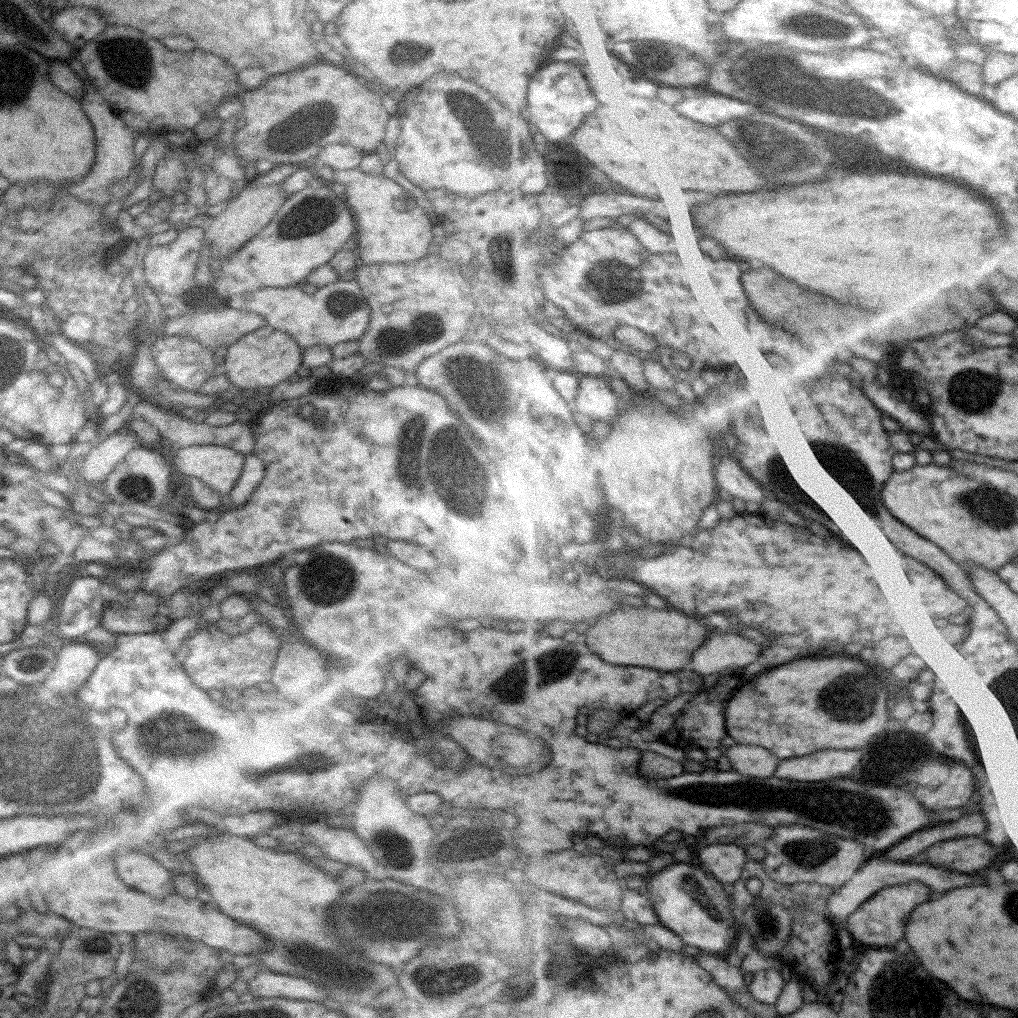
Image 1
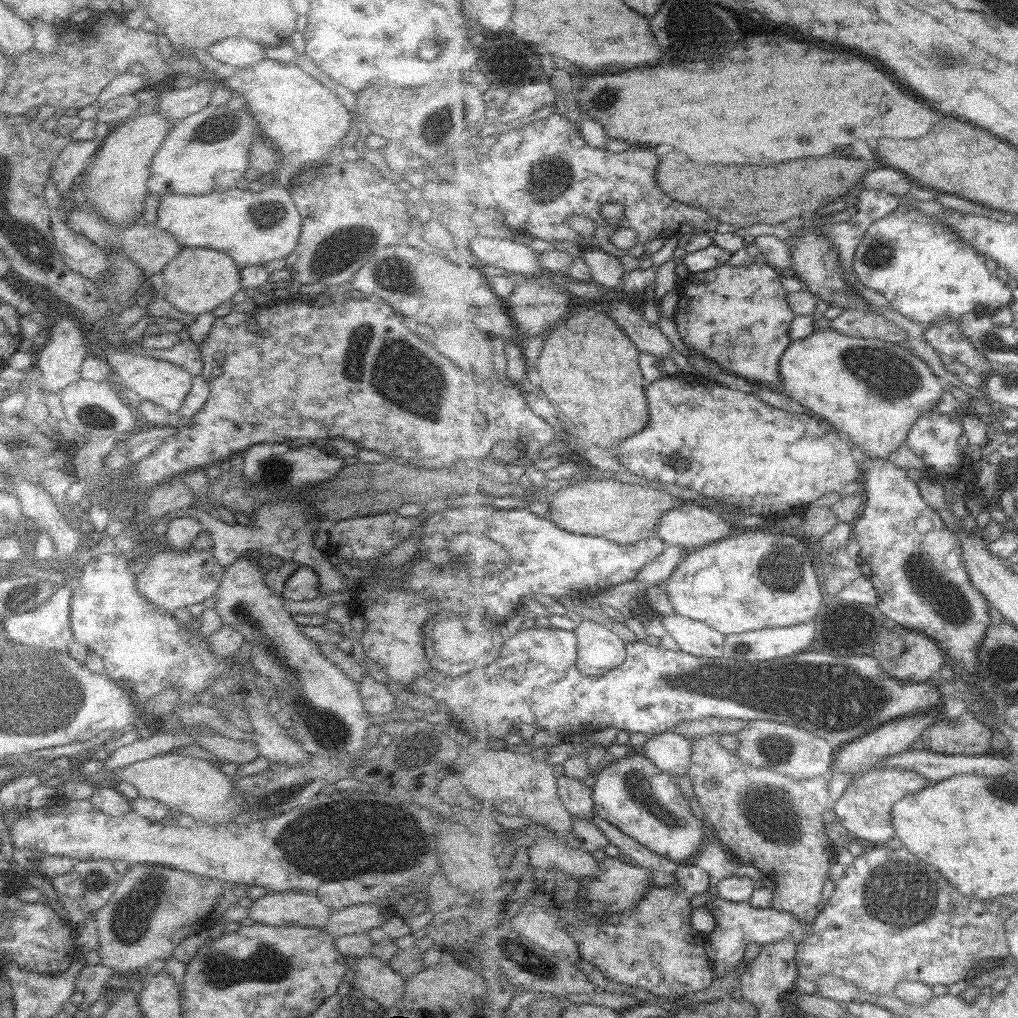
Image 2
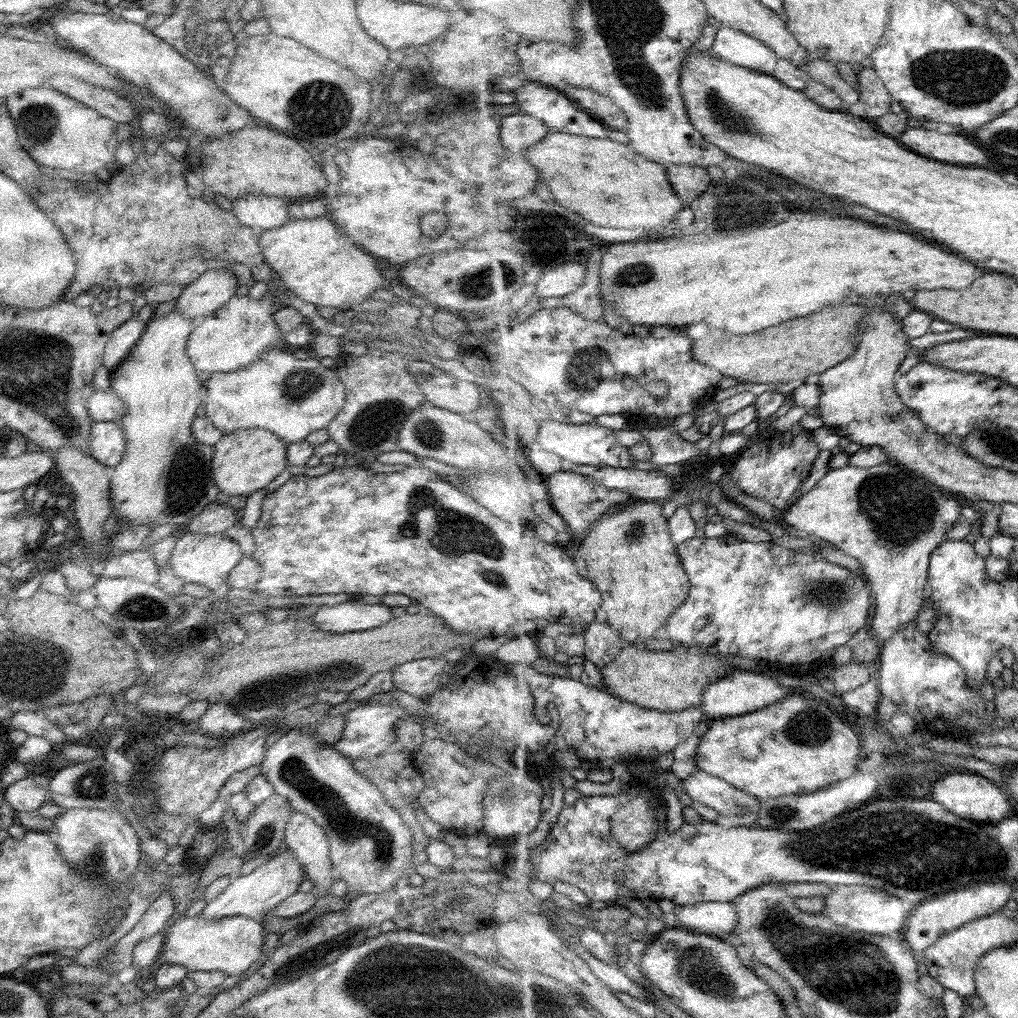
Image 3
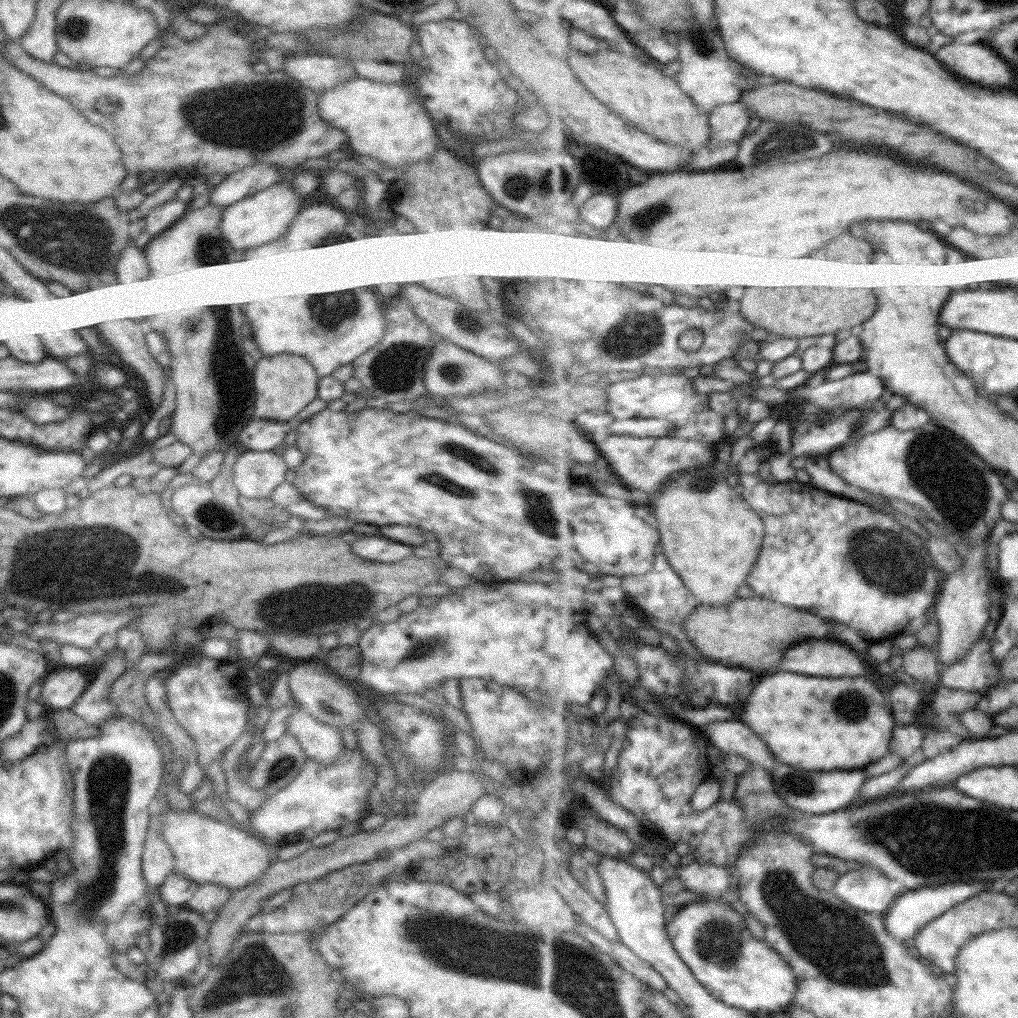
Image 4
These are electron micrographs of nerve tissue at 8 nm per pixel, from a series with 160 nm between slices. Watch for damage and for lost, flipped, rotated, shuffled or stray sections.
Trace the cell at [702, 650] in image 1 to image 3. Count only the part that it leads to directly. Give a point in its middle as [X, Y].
[741, 692]

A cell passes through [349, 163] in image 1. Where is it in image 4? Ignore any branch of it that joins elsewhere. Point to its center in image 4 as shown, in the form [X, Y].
[321, 74]

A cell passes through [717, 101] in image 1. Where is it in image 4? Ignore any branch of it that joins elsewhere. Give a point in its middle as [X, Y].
[730, 122]

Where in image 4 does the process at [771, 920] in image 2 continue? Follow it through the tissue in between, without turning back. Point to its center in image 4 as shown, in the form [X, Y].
[635, 904]

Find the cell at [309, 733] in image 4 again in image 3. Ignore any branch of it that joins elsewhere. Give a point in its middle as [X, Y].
[306, 840]

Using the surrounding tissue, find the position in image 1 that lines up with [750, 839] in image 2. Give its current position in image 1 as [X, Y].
[781, 940]

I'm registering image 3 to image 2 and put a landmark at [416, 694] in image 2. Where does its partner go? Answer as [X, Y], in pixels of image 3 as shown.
[462, 843]

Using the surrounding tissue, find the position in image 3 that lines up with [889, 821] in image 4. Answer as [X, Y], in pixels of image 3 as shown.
[874, 841]

